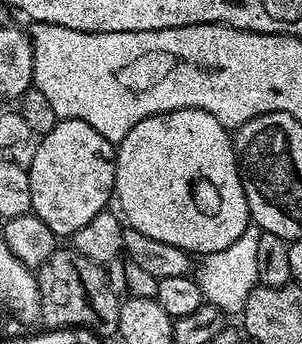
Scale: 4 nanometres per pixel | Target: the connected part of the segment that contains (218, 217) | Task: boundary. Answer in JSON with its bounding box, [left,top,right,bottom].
[114,110,250,256]

